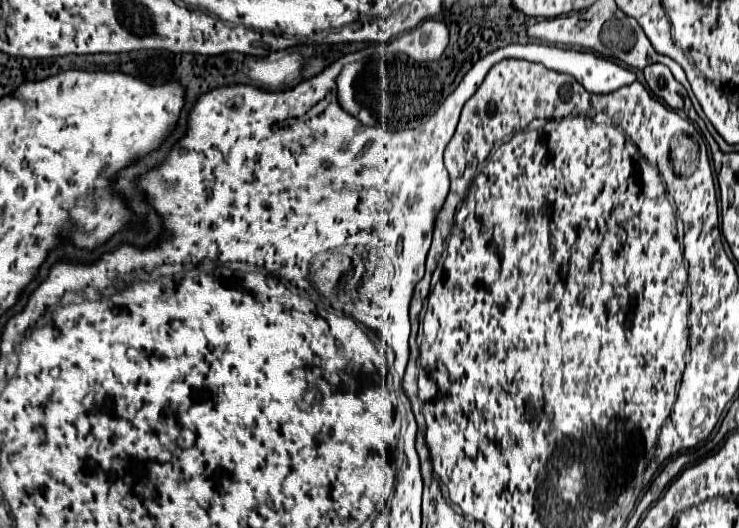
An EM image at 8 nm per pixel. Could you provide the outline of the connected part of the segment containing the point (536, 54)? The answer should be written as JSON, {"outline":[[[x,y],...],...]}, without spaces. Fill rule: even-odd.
{"outline":[[[527,43],[527,45],[509,45],[503,49],[497,49],[493,53],[505,53],[505,57],[513,57],[513,59],[527,59],[533,63],[541,63],[547,69],[553,69],[557,73],[567,73],[571,77],[575,77],[575,81],[579,81],[589,93],[613,93],[625,85],[631,85],[635,81],[635,73],[609,61],[603,57],[597,57],[591,51],[575,51],[575,49],[559,49],[559,47],[551,47],[551,45],[539,45],[539,43]]]}

